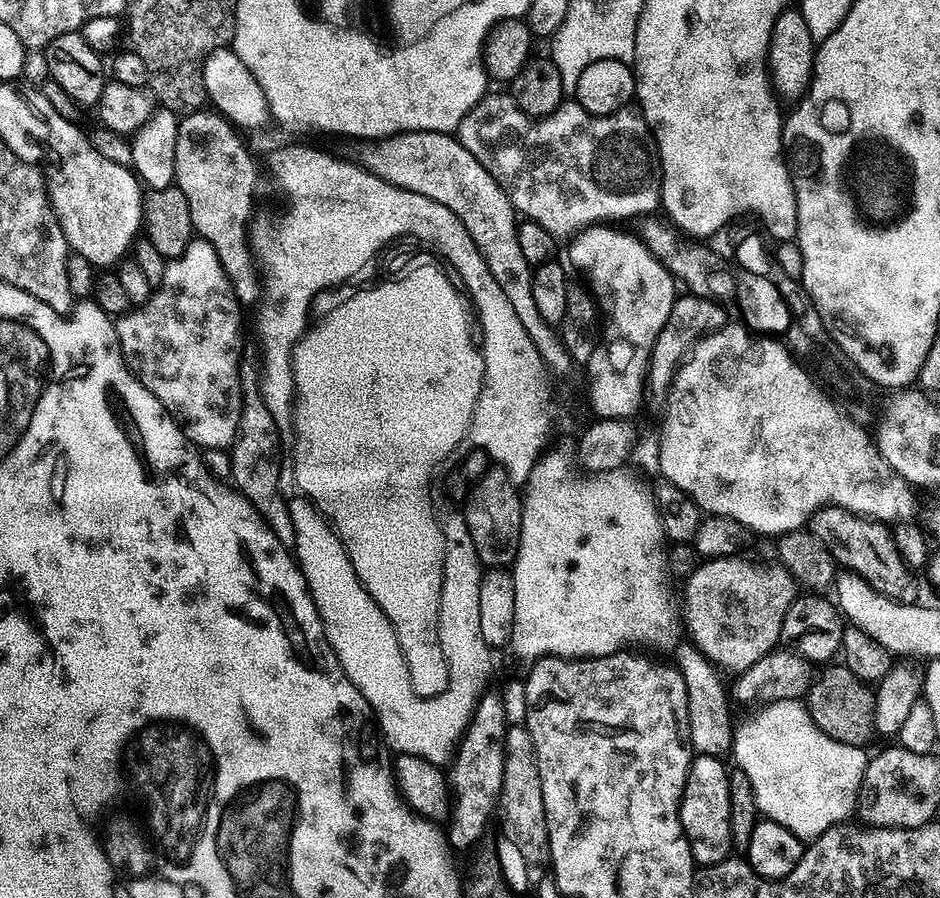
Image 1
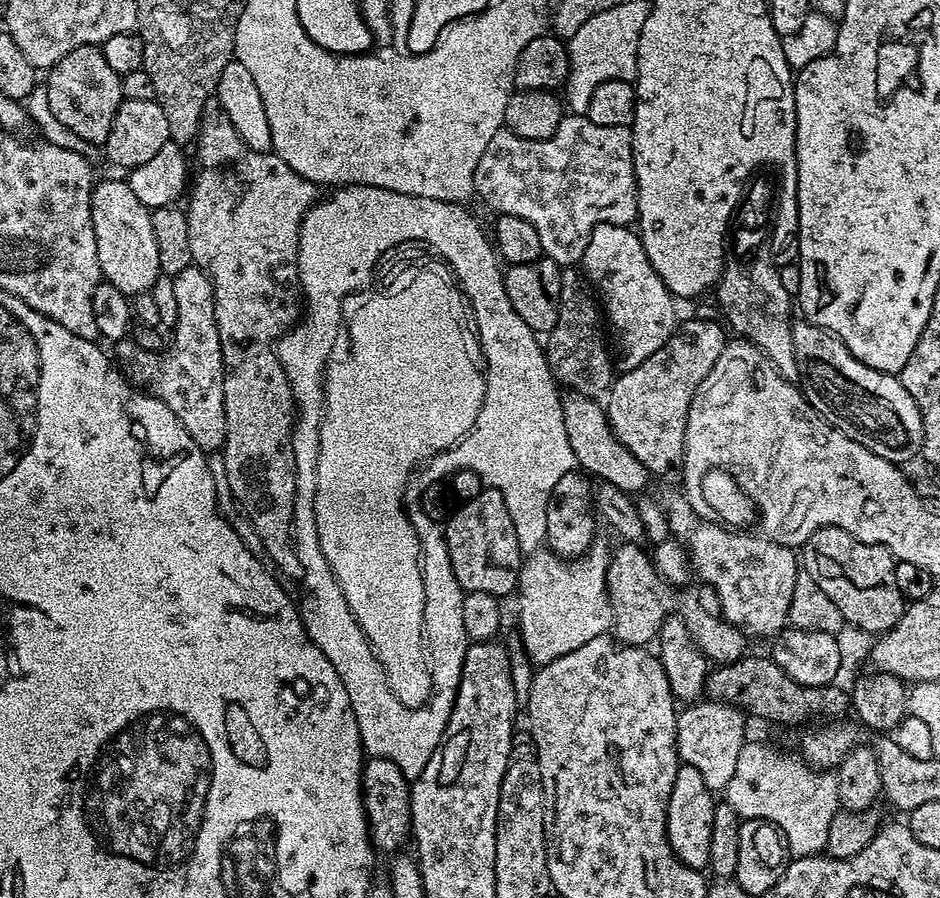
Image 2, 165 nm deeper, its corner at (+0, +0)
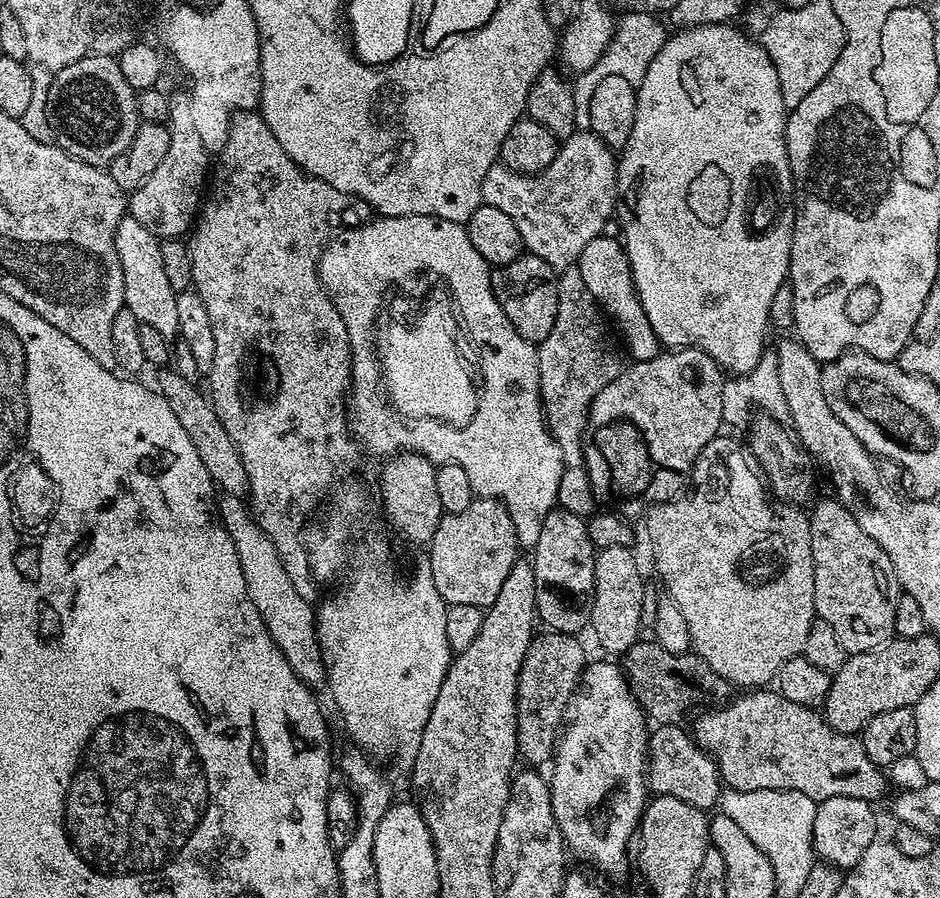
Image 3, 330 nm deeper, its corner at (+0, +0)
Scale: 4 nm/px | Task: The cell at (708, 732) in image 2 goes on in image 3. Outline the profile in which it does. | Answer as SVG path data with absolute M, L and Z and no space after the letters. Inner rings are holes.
M661 724L651 729L646 757L647 787L657 796L682 798L682 802L690 802L695 808L715 809L722 795L720 772L712 757L682 729L680 724Z

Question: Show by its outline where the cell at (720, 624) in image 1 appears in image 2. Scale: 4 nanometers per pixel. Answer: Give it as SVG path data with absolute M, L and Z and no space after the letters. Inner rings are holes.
M621 543L611 553L607 568L607 592L611 603L613 633L615 639L627 647L649 645L661 628L665 617L678 613L686 622L687 630L695 644L711 663L722 665L732 663L745 653L745 633L718 615L702 608L697 598L690 592L682 594L675 590L654 567L653 559L644 552L641 545Z

